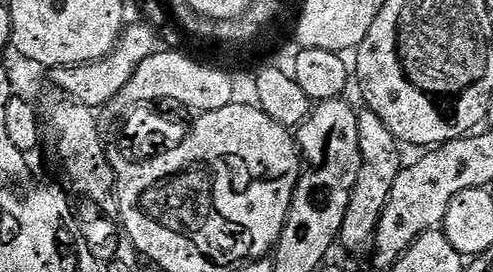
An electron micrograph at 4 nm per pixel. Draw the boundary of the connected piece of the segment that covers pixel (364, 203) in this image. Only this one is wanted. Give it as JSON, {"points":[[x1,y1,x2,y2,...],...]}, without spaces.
{"points":[[366,108,358,111,357,140,361,144,361,172,357,184,353,184,353,196,349,196,349,208,345,212,345,224,341,224,339,242,347,250,363,250,375,241,375,229,385,212,389,192,393,192,393,180,397,180,405,159,399,155,401,143,395,138,372,110]]}

